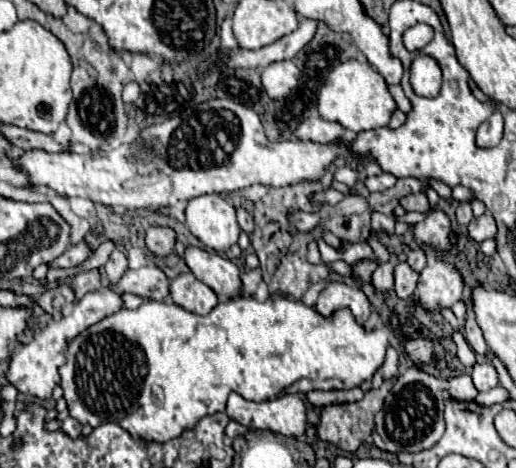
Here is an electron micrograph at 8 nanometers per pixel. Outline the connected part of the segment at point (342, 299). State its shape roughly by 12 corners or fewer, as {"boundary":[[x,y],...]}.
{"boundary":[[329,281],[315,309],[323,317],[349,309],[359,325],[371,303],[359,287]]}

